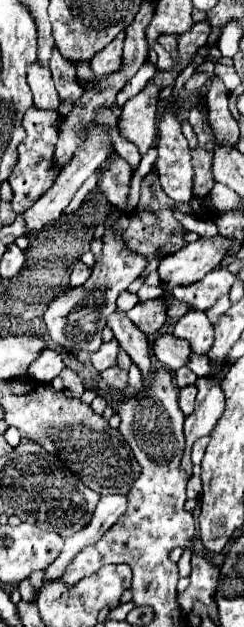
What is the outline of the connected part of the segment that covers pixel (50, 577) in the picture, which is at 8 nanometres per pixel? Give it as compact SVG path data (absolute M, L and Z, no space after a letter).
M124 495L100 497L90 523L84 527L84 531L80 531L80 533L76 533L70 539L64 541L64 549L62 549L60 557L44 571L42 583L60 579L64 569L66 569L66 565L74 559L74 555L78 551L82 551L86 545L96 543L118 521L118 517L124 513L124 509L126 509L126 497Z

